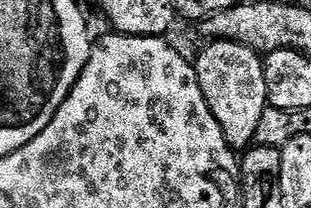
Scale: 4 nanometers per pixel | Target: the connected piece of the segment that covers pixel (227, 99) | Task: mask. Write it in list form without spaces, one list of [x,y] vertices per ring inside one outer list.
[[[215,39],[207,43],[193,64],[201,83],[201,95],[205,95],[213,119],[221,123],[225,143],[236,151],[246,151],[254,146],[257,123],[261,123],[261,115],[265,115],[268,106],[263,57],[248,45]]]

